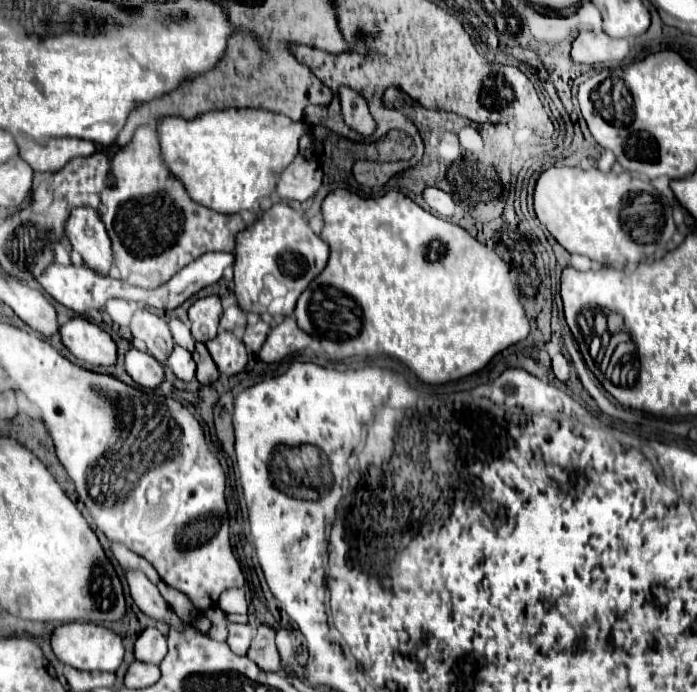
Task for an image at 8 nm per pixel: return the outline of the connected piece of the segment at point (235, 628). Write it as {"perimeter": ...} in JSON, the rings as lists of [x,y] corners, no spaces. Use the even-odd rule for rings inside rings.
{"perimeter":[[[228,624],[226,642],[234,654],[246,654],[250,640],[254,636],[254,626],[250,624]]]}

